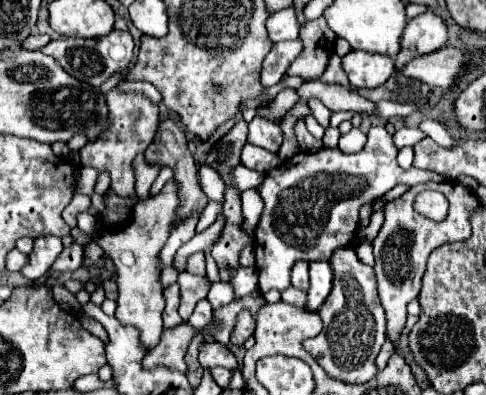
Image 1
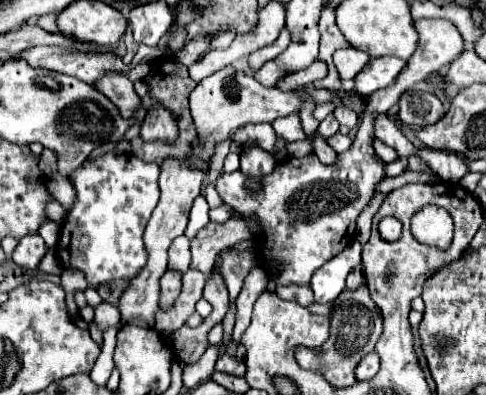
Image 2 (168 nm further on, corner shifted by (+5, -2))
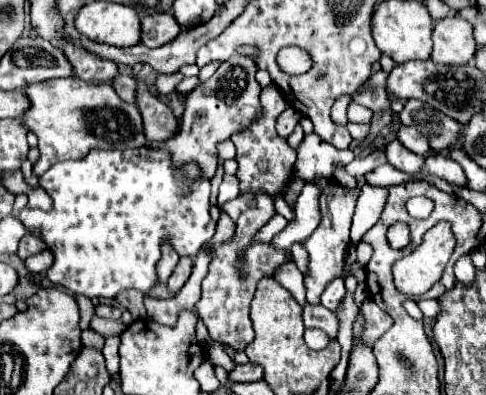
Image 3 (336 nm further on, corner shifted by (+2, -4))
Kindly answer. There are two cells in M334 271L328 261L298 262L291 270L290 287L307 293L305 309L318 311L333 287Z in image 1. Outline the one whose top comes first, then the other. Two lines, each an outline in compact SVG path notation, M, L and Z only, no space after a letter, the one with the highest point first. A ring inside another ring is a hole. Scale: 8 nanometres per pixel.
M328 261L309 262L310 286L307 291L305 309L318 311L333 287L334 271Z
M309 262L295 263L291 270L290 287L295 287L299 291L307 293L310 286Z

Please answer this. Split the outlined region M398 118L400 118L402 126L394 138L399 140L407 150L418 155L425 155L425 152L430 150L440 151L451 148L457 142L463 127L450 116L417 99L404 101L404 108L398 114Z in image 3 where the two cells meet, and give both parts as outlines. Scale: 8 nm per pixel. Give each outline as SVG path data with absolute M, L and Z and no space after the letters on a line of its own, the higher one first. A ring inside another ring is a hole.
M417 99L404 101L404 108L398 118L402 125L413 127L426 136L430 150L436 151L451 148L457 142L463 127L450 116Z
M402 125L399 131L394 135L407 150L414 154L425 155L430 151L430 144L426 136L420 134L415 128Z

